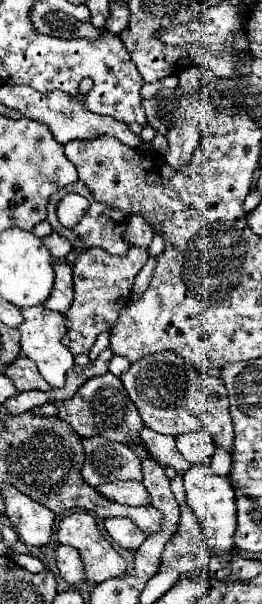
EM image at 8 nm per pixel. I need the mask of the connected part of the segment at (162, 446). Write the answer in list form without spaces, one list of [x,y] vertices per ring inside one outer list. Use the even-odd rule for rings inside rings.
[[[142,427],[140,439],[144,439],[144,445],[148,447],[152,459],[160,463],[160,467],[172,467],[180,475],[184,475],[190,469],[190,465],[186,465],[186,461],[180,457],[176,441],[170,435],[160,435],[148,427]]]

